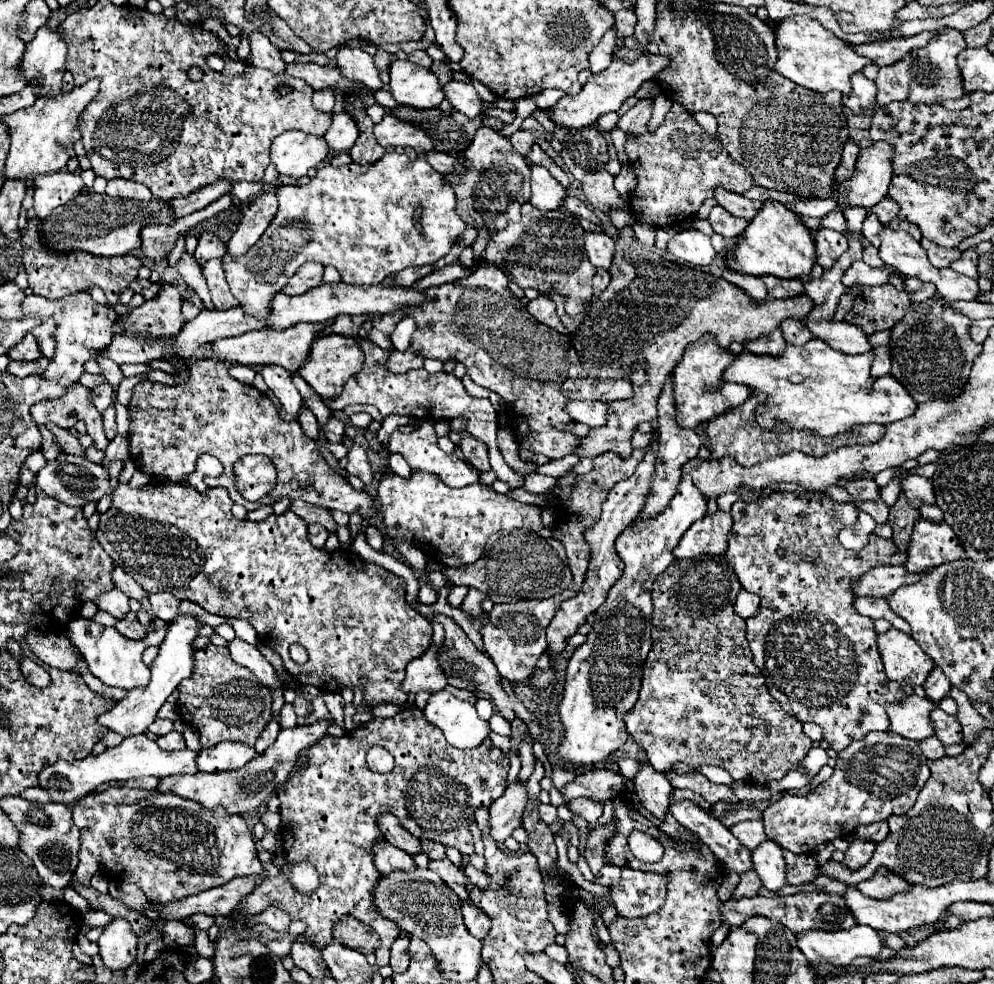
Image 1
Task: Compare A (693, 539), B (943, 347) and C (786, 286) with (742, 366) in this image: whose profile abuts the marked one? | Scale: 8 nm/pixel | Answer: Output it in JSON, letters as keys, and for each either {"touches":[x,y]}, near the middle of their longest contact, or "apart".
{"A":"apart","B":{"touches":[904,387]},"C":"apart"}

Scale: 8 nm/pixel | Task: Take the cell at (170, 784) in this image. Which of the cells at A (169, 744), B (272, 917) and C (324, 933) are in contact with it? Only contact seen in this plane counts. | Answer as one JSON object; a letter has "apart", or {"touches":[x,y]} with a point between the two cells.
{"A":"apart","B":"apart","C":{"touches":[286,779]}}

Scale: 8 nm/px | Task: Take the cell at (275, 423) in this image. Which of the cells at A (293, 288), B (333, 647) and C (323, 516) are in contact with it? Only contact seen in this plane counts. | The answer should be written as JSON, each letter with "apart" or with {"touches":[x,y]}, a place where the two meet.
{"A":"apart","B":{"touches":[226,489]},"C":{"touches":[312,503]}}

